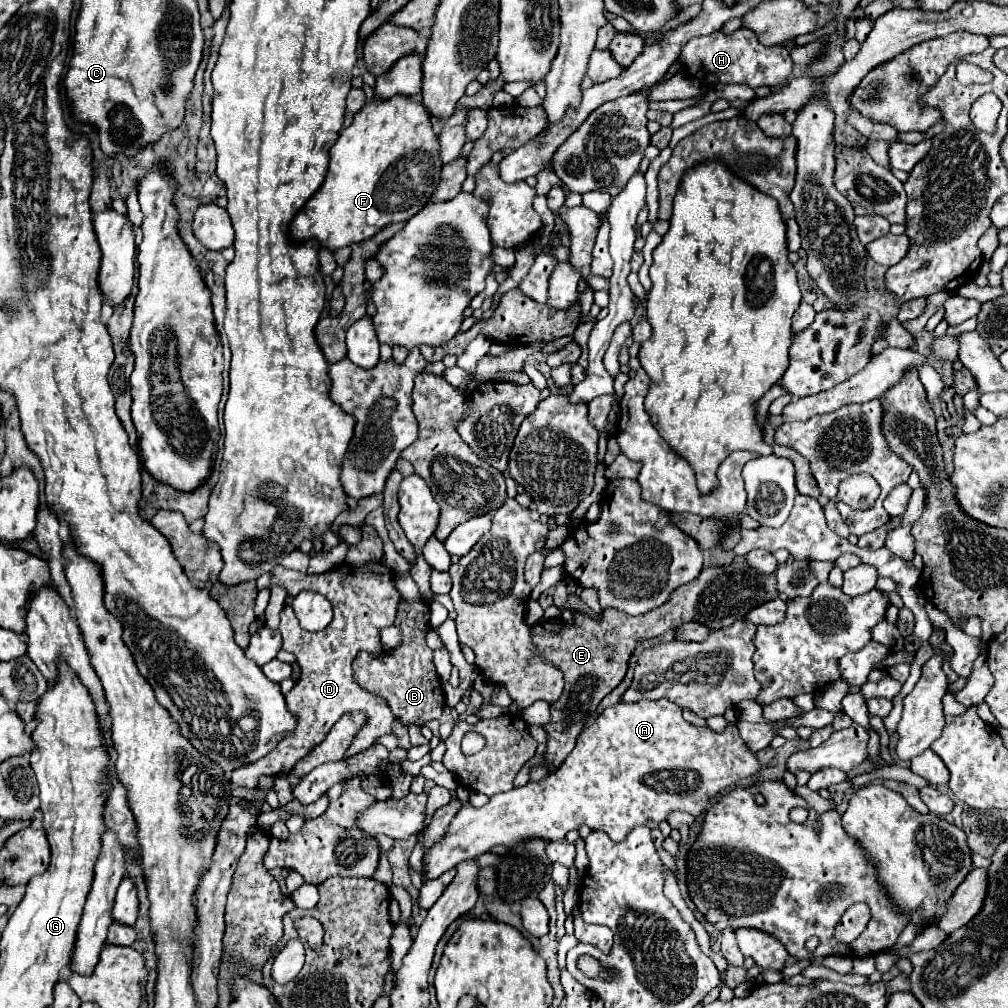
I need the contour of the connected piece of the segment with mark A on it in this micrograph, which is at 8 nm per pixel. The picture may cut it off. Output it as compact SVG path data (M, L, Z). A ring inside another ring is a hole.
M644 699L644 701L636 701L636 703L616 703L616 705L608 707L592 725L584 727L582 735L578 737L578 743L576 743L574 751L566 757L566 761L560 765L560 769L558 769L556 773L548 775L544 781L536 781L536 783L530 781L530 783L526 783L524 787L518 787L518 789L512 789L512 791L506 791L506 793L498 793L498 795L490 797L490 801L488 801L484 807L480 807L480 809L476 809L476 807L472 807L472 805L468 803L468 789L464 786L458 786L456 795L462 801L462 808L458 811L458 815L452 819L452 823L448 825L446 835L444 835L436 845L432 845L432 849L428 849L428 853L424 853L424 857L422 857L422 879L424 879L424 881L436 879L436 877L440 877L442 873L446 873L448 869L456 867L458 863L468 861L468 859L474 859L474 857L486 853L490 847L496 847L496 845L508 845L508 847L510 847L510 845L516 845L516 843L526 841L526 839L532 839L532 837L542 837L542 839L554 841L554 839L562 839L568 831L578 829L578 825L588 825L590 829L604 831L612 841L622 841L622 839L624 839L634 827L638 827L638 825L646 825L646 827L650 827L650 829L656 829L658 823L666 819L668 811L674 811L674 809L682 809L682 811L688 811L690 815L698 817L698 815L702 815L702 811L706 809L708 799L716 797L722 789L734 787L734 785L736 785L738 781L742 781L744 777L754 775L758 769L760 769L760 763L756 761L754 753L748 751L748 747L742 743L742 739L740 739L736 727L726 727L722 733L714 733L714 731L710 731L708 727L694 727L694 725L688 725L688 723L684 721L684 717L682 717L682 709L680 709L678 705L674 705L672 701L668 701L668 699L660 699L660 701L646 701L646 699Z

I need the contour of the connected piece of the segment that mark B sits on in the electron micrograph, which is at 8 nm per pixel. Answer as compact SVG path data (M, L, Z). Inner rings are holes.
M402 599L398 605L394 625L400 627L400 631L402 631L400 645L384 651L380 657L372 657L372 653L358 653L356 661L354 661L354 679L360 683L360 687L384 697L398 721L402 721L404 725L420 725L422 727L424 723L438 719L444 709L444 691L442 691L442 683L438 679L438 673L436 673L436 667L432 661L434 651L426 645L426 633L428 633L428 605L426 605L426 601L412 601L410 603L410 601Z

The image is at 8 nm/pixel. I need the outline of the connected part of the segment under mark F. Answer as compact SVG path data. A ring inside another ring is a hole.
M412 53L402 57L382 79L384 83L376 83L374 97L382 101L366 103L356 115L350 127L340 131L338 141L330 149L330 167L322 187L312 195L312 199L296 213L292 225L288 229L288 237L292 241L318 241L328 251L336 251L340 247L350 247L352 243L366 241L374 237L380 229L390 223L400 223L412 219L434 193L440 181L440 157L438 157L438 141L432 127L432 121L422 103L416 103L414 95L420 93L420 55Z

